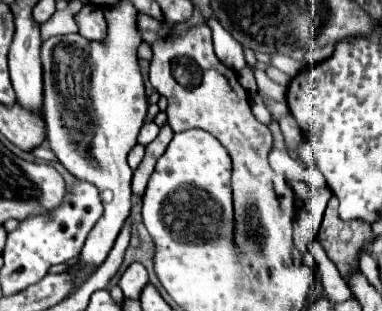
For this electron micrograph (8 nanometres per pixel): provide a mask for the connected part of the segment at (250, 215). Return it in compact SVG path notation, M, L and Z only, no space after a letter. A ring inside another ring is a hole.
M206 24L190 28L180 38L164 38L152 44L154 58L150 62L152 86L168 98L168 122L174 132L190 128L202 128L210 132L228 150L232 158L232 190L234 190L234 214L236 214L236 244L244 254L244 260L256 266L278 266L300 258L300 252L292 244L292 218L278 206L274 192L274 170L268 164L268 152L272 148L272 134L268 126L256 120L252 114L248 92L240 86L238 74L224 66L212 48L212 34ZM180 58L190 60L194 66L194 84L182 86L174 74L172 64Z

